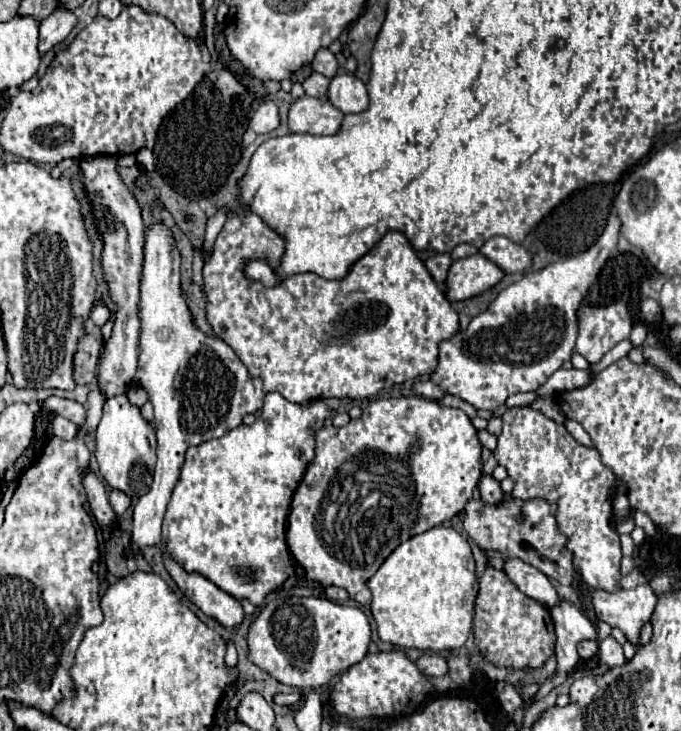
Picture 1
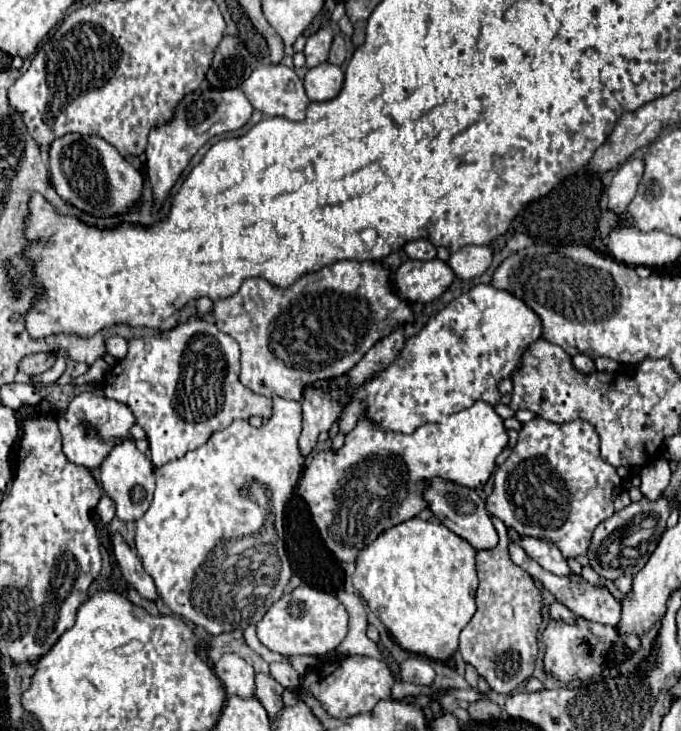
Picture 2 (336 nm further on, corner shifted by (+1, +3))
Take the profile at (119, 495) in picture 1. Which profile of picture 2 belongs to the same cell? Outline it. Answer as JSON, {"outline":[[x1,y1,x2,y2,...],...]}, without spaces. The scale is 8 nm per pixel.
{"outline":[[102,496,100,498,100,502,98,502,98,506,96,506,96,512,100,514,100,518,102,518,102,522,110,522,114,516,116,516,116,504,114,504,114,500,110,498,110,496]]}

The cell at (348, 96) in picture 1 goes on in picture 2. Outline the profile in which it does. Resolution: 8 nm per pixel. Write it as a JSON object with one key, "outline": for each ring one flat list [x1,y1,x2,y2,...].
{"outline":[[324,62,308,70,304,78,304,86,312,102,328,102,340,94,344,86,344,72,340,66]]}

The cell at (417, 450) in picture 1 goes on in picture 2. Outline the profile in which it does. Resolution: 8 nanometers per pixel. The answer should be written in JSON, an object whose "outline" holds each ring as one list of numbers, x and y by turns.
{"outline":[[474,402,470,408,448,416,444,424,422,424,412,434,398,434,382,430,372,418,364,416,356,422,354,430,346,434,346,442,340,450,314,450,308,458,304,474,298,482,298,496,306,500,312,520,328,546,328,550,340,562,356,562,358,554,370,546,388,528,412,520,422,510,428,508,424,500,424,490,434,478,450,480,458,486,478,490,482,488,494,472,496,456,506,448,508,436,502,418,486,402]]}

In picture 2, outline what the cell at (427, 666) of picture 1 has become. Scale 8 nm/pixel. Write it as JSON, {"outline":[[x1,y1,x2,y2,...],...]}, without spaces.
{"outline":[[412,656,400,664,400,676,402,680,412,684,432,684,434,668,430,666,428,658]]}

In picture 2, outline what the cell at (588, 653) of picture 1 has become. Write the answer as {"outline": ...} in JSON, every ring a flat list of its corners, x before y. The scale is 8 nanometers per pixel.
{"outline":[[554,602,554,604,550,606,550,616,552,616,554,620,566,622,566,624,576,624,576,614,572,614,566,606,562,606,562,604,558,604,558,602]]}

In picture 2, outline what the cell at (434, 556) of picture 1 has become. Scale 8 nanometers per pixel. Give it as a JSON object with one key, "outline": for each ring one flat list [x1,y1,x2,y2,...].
{"outline":[[412,518,400,526,394,526,392,530,386,530,372,542,372,546,360,552,353,585,404,650,432,660,446,660,458,650,458,636,476,612,474,594,478,588,478,578,474,556,476,550,440,521]]}

